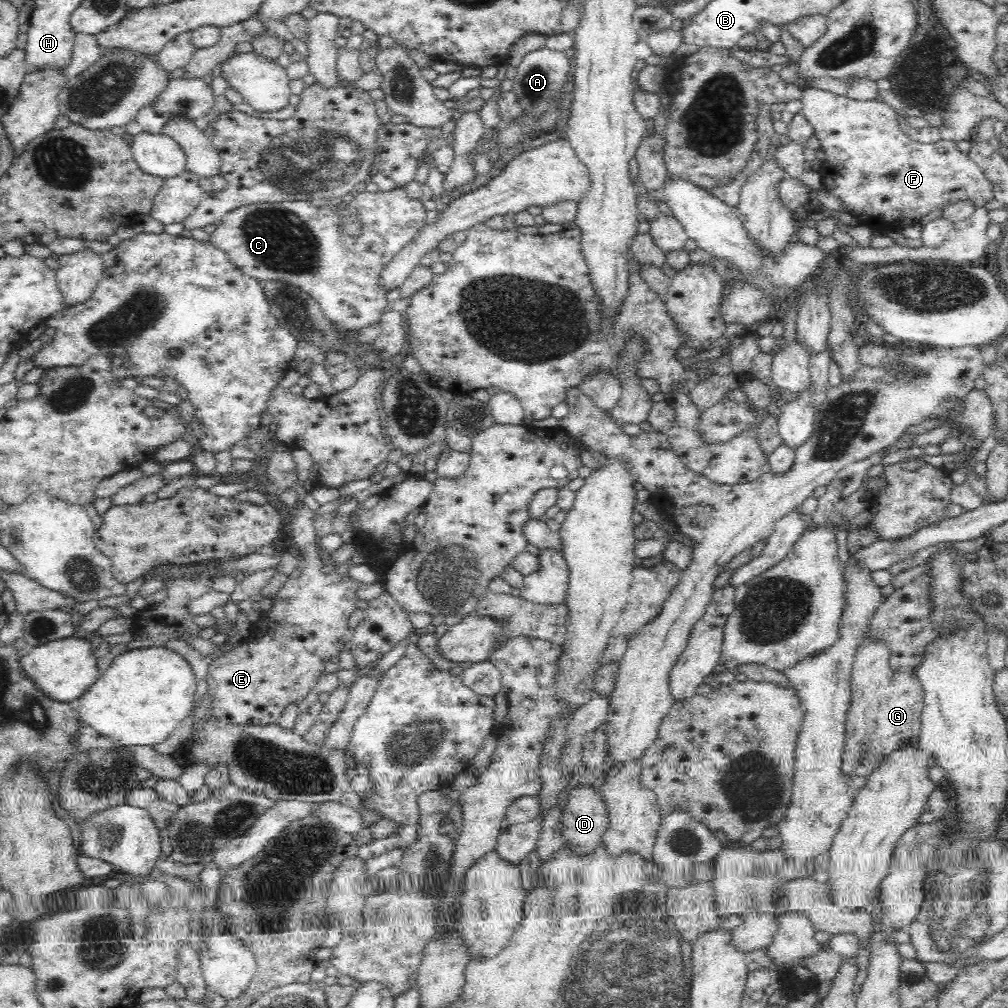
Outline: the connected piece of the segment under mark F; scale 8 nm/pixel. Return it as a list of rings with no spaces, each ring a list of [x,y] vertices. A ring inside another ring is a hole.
[[[816,88],[804,90],[800,99],[803,104],[801,112],[814,127],[816,138],[824,150],[825,160],[818,166],[823,188],[842,202],[848,218],[861,222],[871,231],[884,234],[886,230],[896,232],[914,226],[922,216],[960,200],[975,208],[986,206],[992,200],[992,183],[969,153],[959,150],[956,141],[941,138],[934,143],[922,143],[906,136],[908,133],[900,126],[900,115],[894,111],[890,101],[846,98]]]

